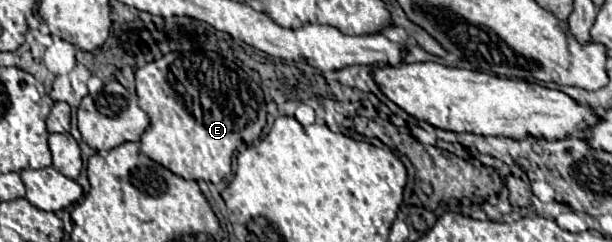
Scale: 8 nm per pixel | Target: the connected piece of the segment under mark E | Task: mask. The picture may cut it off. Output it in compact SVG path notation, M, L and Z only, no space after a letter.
M196 47L188 53L168 53L136 73L140 109L150 117L150 127L142 135L142 151L182 179L220 183L230 173L232 155L238 145L258 139L266 125L266 101L258 83L254 83L234 61L228 61L222 55L212 55L212 51Z

